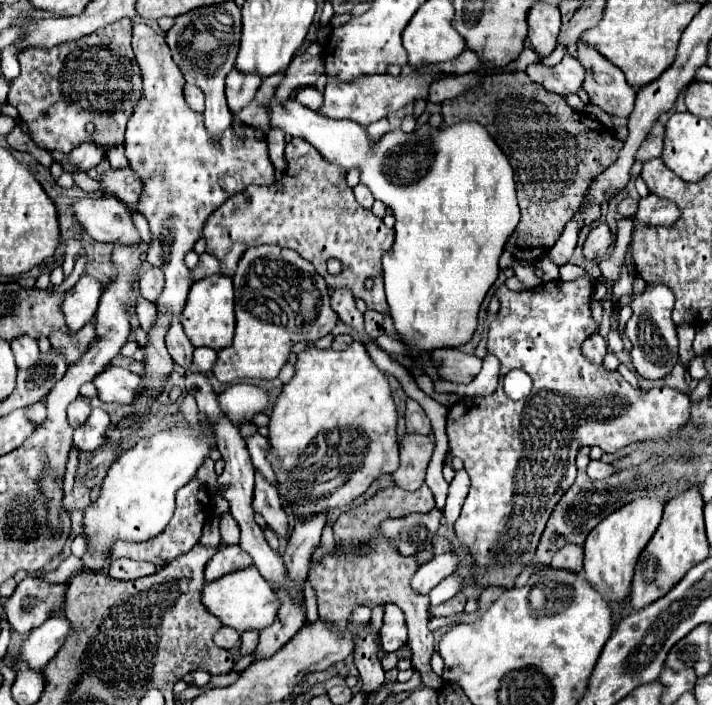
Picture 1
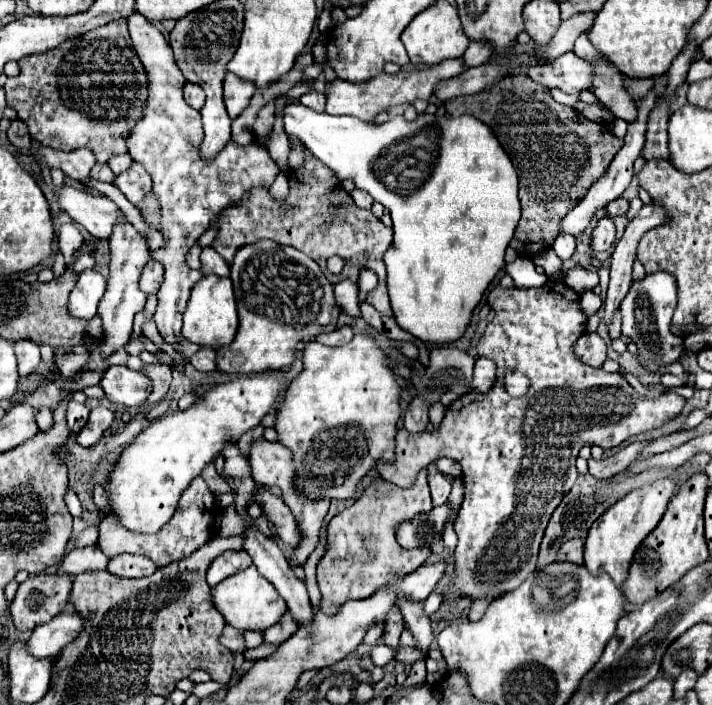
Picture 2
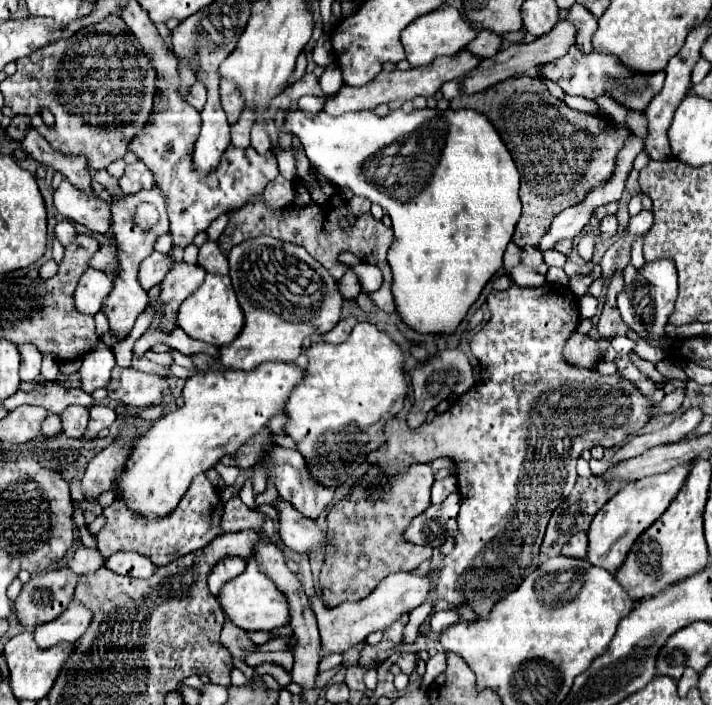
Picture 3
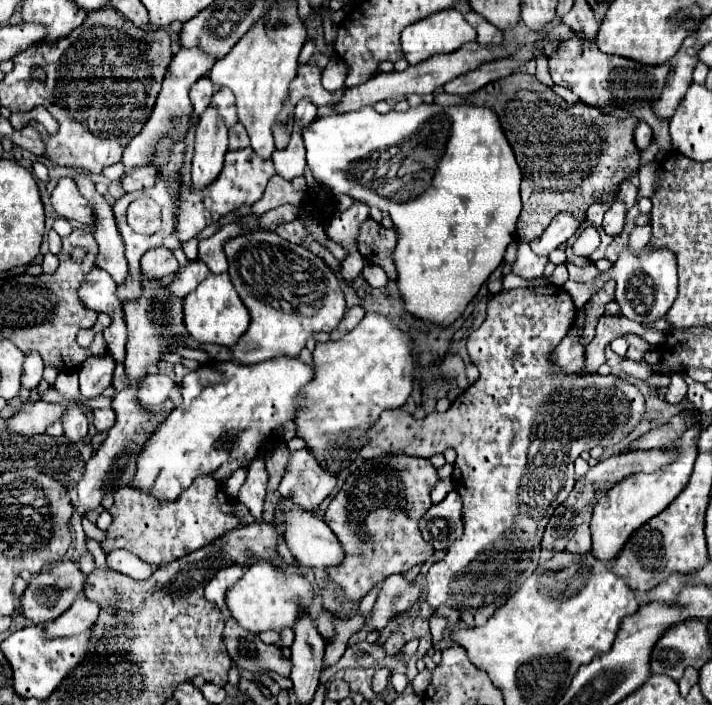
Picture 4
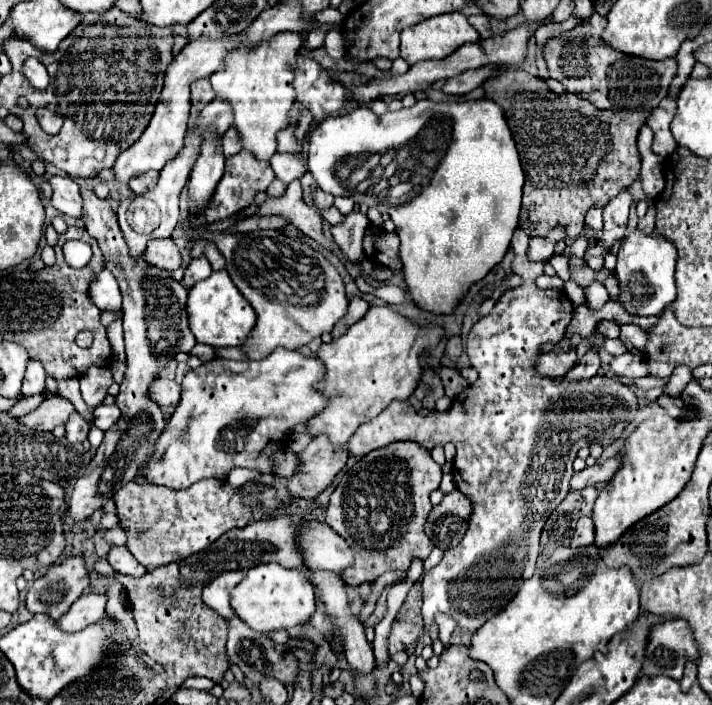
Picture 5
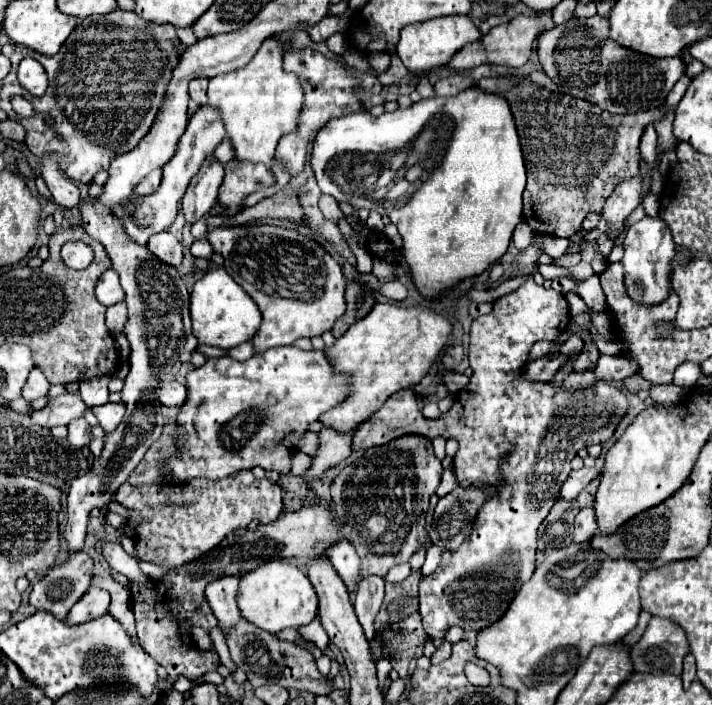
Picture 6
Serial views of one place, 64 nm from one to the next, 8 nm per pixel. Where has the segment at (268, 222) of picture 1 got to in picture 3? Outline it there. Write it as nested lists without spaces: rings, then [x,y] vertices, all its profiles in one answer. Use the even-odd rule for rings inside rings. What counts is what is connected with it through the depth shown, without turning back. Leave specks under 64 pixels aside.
[[[310,168],[308,178],[304,178],[304,180],[296,176],[294,178],[294,188],[296,188],[296,196],[284,208],[270,208],[270,206],[266,206],[264,198],[258,196],[256,200],[250,200],[242,208],[232,210],[228,214],[230,222],[224,228],[222,236],[218,238],[222,254],[228,256],[232,246],[236,246],[244,240],[266,234],[266,236],[272,236],[272,238],[278,238],[278,240],[284,240],[284,242],[290,242],[290,244],[296,244],[296,246],[304,246],[308,250],[308,254],[314,260],[318,260],[330,272],[330,276],[338,282],[344,276],[344,266],[340,268],[336,258],[338,258],[340,252],[352,252],[360,262],[374,264],[382,270],[384,282],[382,282],[380,290],[370,294],[370,300],[380,310],[384,310],[386,314],[392,314],[396,310],[394,308],[394,298],[392,298],[392,292],[390,292],[392,272],[390,272],[390,266],[386,262],[386,252],[388,252],[388,248],[394,240],[392,228],[386,228],[370,212],[360,214],[354,224],[347,228],[340,226],[340,220],[349,214],[349,204],[346,198],[342,196],[342,192],[330,180],[324,180],[320,176],[320,172],[316,172],[316,168]]]

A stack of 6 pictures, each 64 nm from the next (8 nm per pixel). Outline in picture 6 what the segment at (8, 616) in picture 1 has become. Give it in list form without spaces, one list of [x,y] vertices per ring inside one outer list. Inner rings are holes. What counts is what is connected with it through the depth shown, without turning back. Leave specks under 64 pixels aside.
[[[86,552],[72,554],[64,564],[50,568],[48,574],[32,586],[30,606],[64,620],[70,608],[88,590],[92,568],[94,562]]]

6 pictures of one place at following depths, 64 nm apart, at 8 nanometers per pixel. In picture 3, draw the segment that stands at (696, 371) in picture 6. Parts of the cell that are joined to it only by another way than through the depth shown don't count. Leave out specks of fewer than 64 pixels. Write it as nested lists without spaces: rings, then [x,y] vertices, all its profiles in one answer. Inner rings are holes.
[[[544,284],[538,288],[510,286],[502,292],[490,292],[488,306],[492,318],[470,342],[472,354],[492,372],[490,380],[474,384],[472,390],[462,394],[444,414],[434,416],[432,422],[416,430],[410,430],[404,420],[392,418],[386,424],[386,446],[368,456],[368,462],[380,466],[388,476],[412,464],[430,464],[438,456],[448,456],[456,462],[462,498],[456,546],[444,558],[442,570],[436,572],[438,586],[432,590],[432,596],[444,598],[454,606],[470,606],[480,618],[486,618],[500,598],[514,592],[522,580],[538,568],[538,552],[546,524],[556,506],[574,488],[580,452],[596,444],[602,448],[618,446],[622,440],[636,434],[652,416],[676,412],[684,402],[684,390],[678,388],[666,394],[662,402],[650,402],[648,410],[646,396],[620,374],[606,376],[592,368],[568,364],[562,348],[580,322],[576,300],[576,294],[562,284]]]

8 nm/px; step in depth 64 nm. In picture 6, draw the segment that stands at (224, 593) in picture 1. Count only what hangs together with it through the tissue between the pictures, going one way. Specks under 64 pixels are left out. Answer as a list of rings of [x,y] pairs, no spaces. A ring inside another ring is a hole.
[[[288,560],[262,564],[260,568],[248,572],[248,576],[242,576],[236,600],[242,616],[248,622],[260,626],[260,630],[274,634],[284,628],[300,628],[304,624],[310,624],[318,614],[318,596],[308,576]]]

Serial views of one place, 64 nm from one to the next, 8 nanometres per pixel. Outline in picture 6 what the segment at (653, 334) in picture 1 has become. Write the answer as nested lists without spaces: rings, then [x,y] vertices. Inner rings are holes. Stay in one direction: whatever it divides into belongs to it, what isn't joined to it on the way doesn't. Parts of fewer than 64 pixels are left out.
[[[660,216],[656,218],[644,218],[638,224],[632,224],[626,230],[626,238],[622,240],[624,246],[624,256],[622,256],[622,266],[624,266],[624,282],[626,282],[626,292],[632,296],[634,302],[642,306],[656,306],[662,300],[666,300],[672,292],[672,282],[670,282],[670,264],[674,260],[674,240],[668,228],[662,224]]]

